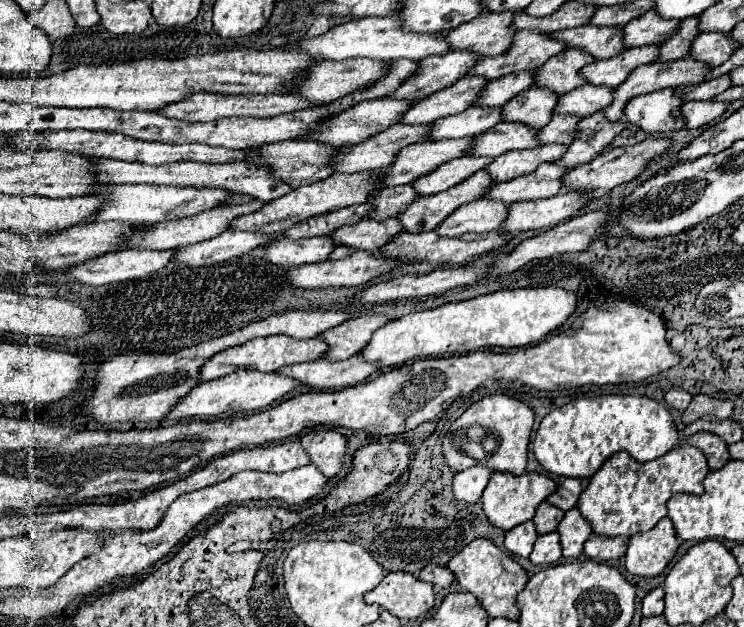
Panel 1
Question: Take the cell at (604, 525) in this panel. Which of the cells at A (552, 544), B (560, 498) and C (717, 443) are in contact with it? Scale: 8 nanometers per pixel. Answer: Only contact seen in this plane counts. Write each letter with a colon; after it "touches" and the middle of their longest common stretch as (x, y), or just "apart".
A: apart
B: touches (582, 492)
C: touches (698, 449)

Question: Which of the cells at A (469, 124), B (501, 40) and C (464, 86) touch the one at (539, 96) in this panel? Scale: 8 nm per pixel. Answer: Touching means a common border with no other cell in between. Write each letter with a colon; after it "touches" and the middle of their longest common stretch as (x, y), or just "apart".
A: touches (502, 114)
B: apart
C: apart

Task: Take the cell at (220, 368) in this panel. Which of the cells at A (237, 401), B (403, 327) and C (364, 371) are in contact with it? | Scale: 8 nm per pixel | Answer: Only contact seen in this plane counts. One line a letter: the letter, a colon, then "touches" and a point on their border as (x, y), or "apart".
A: touches (240, 369)
B: apart
C: touches (300, 362)

